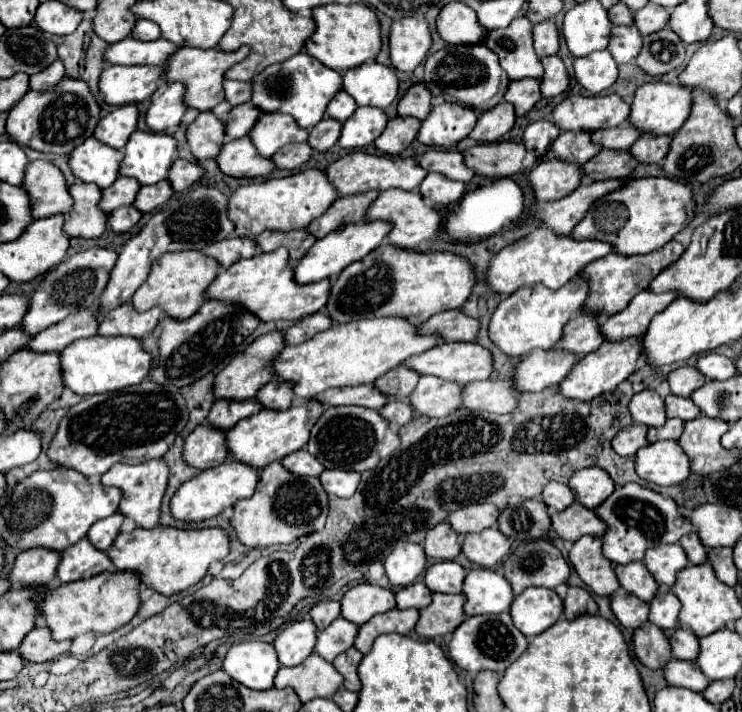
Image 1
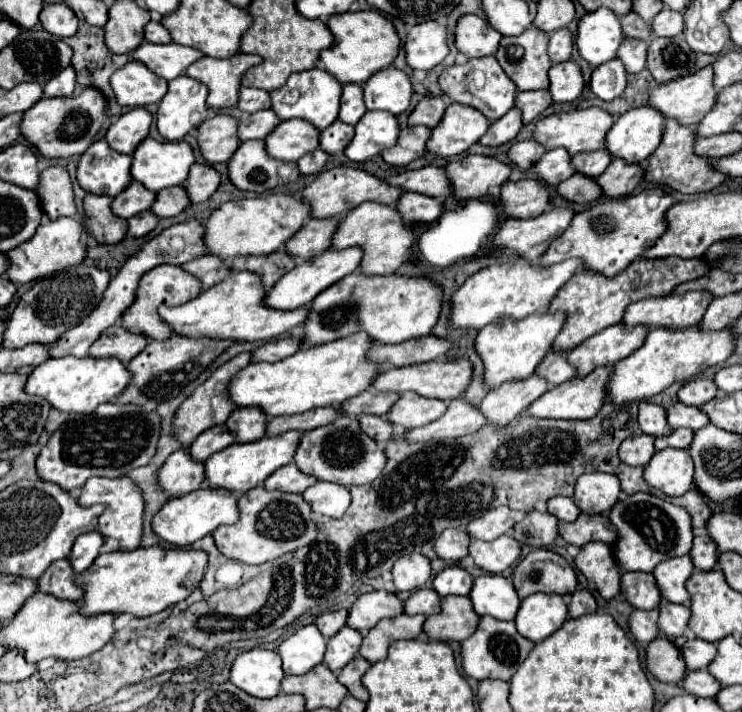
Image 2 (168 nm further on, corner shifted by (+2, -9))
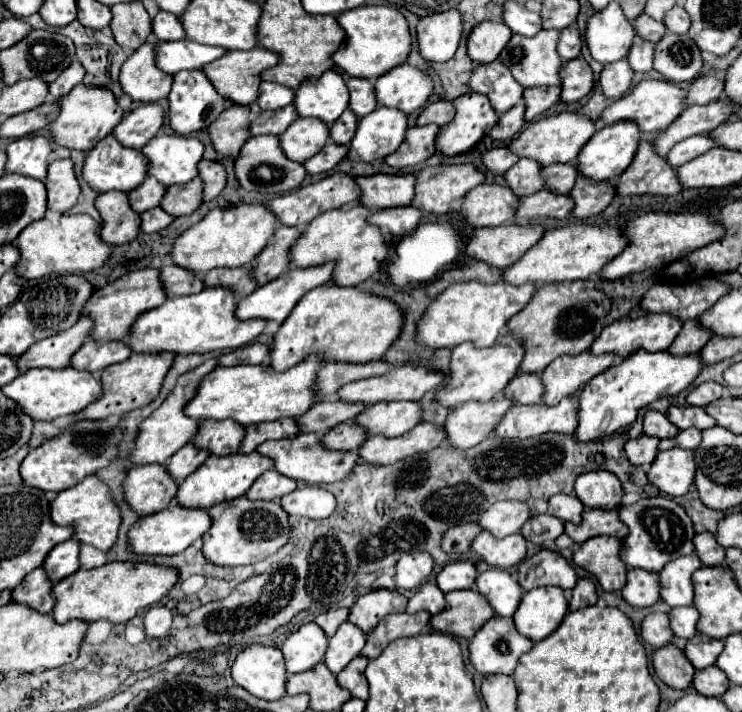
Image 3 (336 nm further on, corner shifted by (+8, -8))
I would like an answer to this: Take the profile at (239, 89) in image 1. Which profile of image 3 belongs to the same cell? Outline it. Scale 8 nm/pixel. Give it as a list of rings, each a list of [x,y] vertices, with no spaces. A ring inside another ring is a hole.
[[[260,82],[260,96],[258,106],[260,110],[278,110],[292,104],[294,90],[280,86],[276,82]]]

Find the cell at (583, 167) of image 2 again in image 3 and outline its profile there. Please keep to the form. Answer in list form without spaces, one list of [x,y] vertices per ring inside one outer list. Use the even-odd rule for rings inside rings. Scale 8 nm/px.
[[[550,164],[544,168],[546,188],[558,194],[566,194],[574,188],[574,180],[580,176],[576,164]]]

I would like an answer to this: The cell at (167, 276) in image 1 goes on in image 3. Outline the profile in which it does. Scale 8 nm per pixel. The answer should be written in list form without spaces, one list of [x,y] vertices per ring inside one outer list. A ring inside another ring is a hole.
[[[144,268],[144,270],[132,270],[124,276],[120,276],[116,282],[98,288],[92,298],[88,300],[88,304],[84,306],[84,314],[94,318],[94,330],[92,330],[92,338],[96,340],[124,340],[130,336],[132,324],[136,322],[136,318],[160,304],[166,302],[166,288],[160,280],[160,270],[158,268]]]

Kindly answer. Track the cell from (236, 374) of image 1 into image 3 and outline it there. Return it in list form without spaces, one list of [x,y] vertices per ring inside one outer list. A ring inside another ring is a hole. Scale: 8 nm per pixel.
[[[210,358],[206,360],[204,364],[200,364],[198,368],[182,374],[178,378],[178,384],[176,388],[172,390],[172,394],[164,400],[164,404],[150,416],[146,418],[142,424],[140,424],[140,434],[138,434],[138,440],[136,440],[136,446],[130,454],[130,460],[134,466],[140,466],[140,464],[150,464],[150,462],[158,462],[158,464],[166,464],[168,458],[178,452],[184,444],[188,444],[194,436],[196,436],[196,430],[198,430],[198,420],[192,420],[184,414],[186,406],[190,404],[190,400],[196,396],[196,388],[200,386],[200,380],[210,374],[214,368],[218,366],[218,358]]]

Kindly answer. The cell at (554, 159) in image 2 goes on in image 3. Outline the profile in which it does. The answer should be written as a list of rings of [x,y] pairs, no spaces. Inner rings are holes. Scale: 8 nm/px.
[[[520,158],[504,176],[516,196],[530,196],[544,188],[542,166],[532,158]]]

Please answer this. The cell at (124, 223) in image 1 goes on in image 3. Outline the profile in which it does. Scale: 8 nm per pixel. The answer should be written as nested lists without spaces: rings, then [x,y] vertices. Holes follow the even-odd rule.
[[[152,208],[152,210],[144,212],[144,214],[140,214],[140,218],[142,218],[140,230],[142,230],[142,232],[148,232],[148,234],[166,228],[166,226],[174,220],[174,218],[172,218],[170,214],[166,214],[162,208]]]

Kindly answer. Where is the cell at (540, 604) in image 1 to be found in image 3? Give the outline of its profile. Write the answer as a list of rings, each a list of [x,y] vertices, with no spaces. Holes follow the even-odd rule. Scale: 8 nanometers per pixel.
[[[534,588],[522,596],[520,606],[514,614],[514,626],[522,636],[538,642],[560,626],[566,610],[568,604],[562,588]]]

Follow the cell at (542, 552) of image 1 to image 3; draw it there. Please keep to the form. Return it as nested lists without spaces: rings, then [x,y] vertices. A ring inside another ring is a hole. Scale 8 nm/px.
[[[540,550],[518,564],[518,582],[524,590],[540,586],[558,586],[566,590],[574,588],[576,580],[574,568],[554,550]]]

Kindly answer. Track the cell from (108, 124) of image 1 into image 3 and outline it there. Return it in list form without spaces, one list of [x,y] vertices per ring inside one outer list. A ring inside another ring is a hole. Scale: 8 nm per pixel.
[[[142,104],[120,120],[112,136],[122,146],[140,150],[150,138],[158,134],[162,120],[164,120],[164,110],[158,104]]]

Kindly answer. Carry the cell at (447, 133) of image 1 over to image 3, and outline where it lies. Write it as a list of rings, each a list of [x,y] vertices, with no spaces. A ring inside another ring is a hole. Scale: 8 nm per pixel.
[[[466,92],[454,102],[456,116],[450,124],[442,126],[436,136],[436,150],[446,156],[456,156],[470,150],[488,130],[496,124],[496,112],[486,96]]]

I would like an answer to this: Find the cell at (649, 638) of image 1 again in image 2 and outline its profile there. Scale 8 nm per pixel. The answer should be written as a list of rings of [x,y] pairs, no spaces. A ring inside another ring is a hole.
[[[658,637],[646,647],[646,667],[662,683],[680,683],[686,675],[686,663],[668,637]]]

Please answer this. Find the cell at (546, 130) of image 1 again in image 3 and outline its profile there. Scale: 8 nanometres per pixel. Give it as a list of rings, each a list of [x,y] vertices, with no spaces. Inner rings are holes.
[[[500,146],[500,148],[492,148],[484,154],[484,164],[494,174],[504,174],[518,162],[518,158],[520,156],[514,154],[508,146]]]

